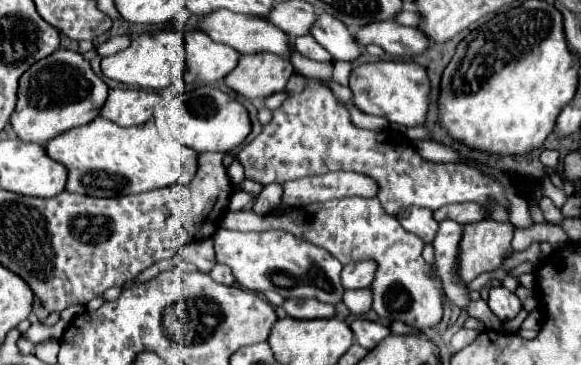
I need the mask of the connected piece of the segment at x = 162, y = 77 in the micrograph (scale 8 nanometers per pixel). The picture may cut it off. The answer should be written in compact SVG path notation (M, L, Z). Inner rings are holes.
M167 30L167 32L155 32L155 34L139 34L129 48L107 56L101 60L101 70L107 78L119 80L123 84L129 86L137 86L137 88L151 88L151 90L159 90L171 84L171 66L175 62L175 58L185 52L183 46L183 38L181 34Z

